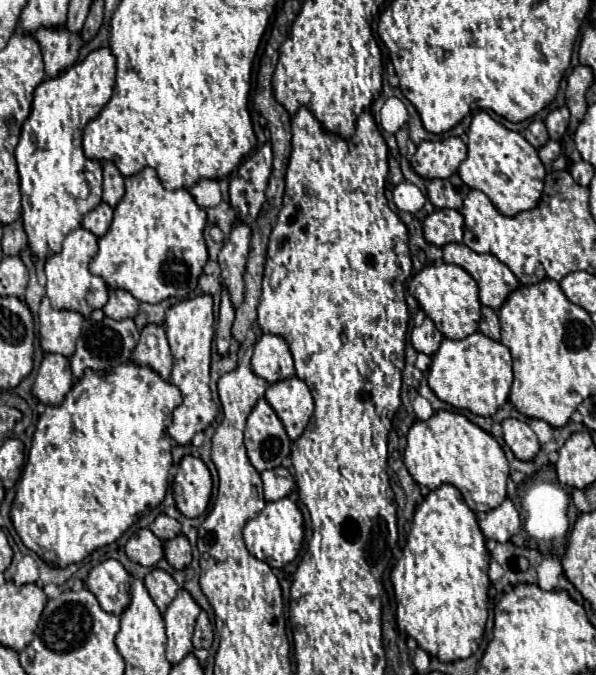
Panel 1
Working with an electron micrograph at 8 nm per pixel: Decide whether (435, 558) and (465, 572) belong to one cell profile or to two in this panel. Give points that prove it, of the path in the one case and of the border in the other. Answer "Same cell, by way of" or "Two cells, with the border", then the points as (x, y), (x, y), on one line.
Same cell, by way of (452, 574), (458, 568)

